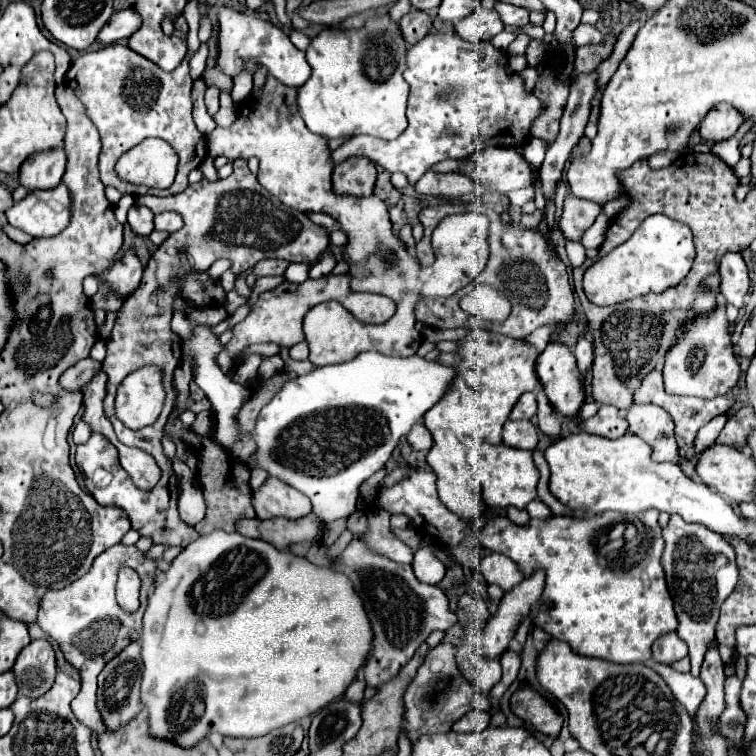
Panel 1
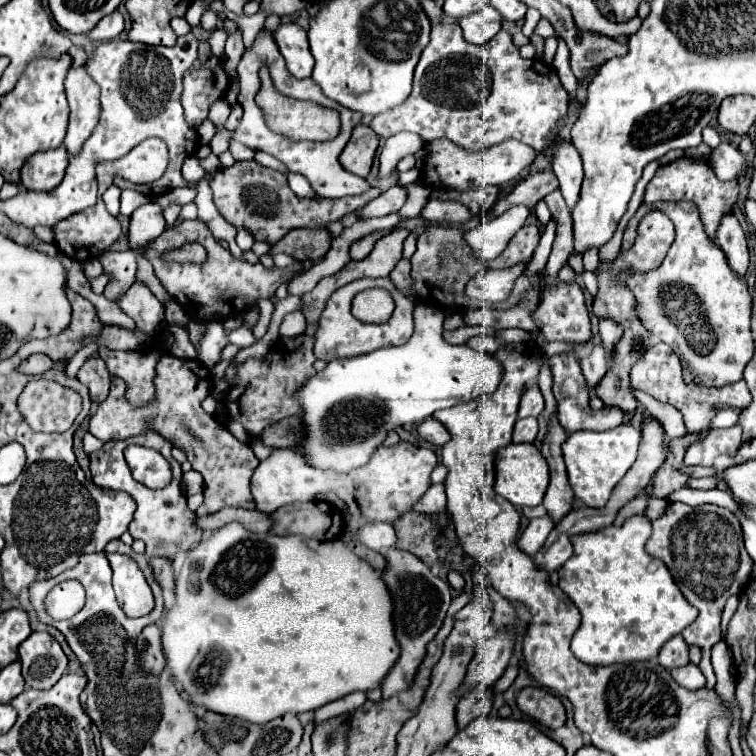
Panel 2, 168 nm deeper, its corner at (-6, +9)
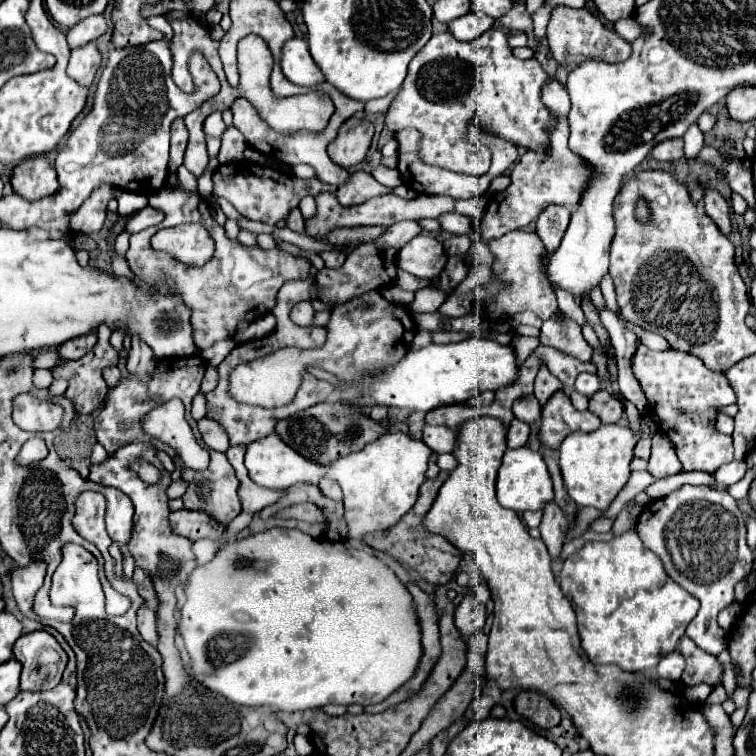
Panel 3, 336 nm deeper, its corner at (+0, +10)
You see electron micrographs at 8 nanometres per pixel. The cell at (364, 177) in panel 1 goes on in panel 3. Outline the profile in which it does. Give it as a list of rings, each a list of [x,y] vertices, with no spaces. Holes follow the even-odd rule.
[[[353,116],[343,124],[337,140],[331,142],[329,156],[341,168],[357,166],[359,162],[365,160],[371,140],[373,140],[373,124],[361,116]]]

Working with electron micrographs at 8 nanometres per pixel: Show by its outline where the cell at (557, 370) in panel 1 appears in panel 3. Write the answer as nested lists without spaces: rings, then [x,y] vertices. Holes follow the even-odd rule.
[[[565,390],[555,392],[555,396],[547,400],[541,418],[539,438],[549,448],[559,448],[561,440],[571,432],[593,432],[601,426],[599,416],[593,416],[593,412],[577,412]]]

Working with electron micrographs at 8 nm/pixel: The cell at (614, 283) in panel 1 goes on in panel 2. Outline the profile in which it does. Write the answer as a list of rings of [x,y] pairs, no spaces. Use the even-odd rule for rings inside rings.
[[[689,201],[641,203],[623,231],[623,249],[635,243],[637,225],[651,209],[663,211],[675,223],[675,241],[659,269],[627,275],[625,279],[639,305],[637,317],[651,335],[671,345],[683,359],[687,383],[721,387],[743,379],[743,369],[755,353],[751,335],[753,297],[749,287],[733,273],[721,247],[705,233],[699,211]]]

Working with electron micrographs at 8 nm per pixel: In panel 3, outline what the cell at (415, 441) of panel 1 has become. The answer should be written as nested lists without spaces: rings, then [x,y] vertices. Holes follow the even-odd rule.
[[[425,424],[425,428],[423,428],[423,442],[437,454],[453,452],[453,448],[455,448],[455,430],[447,428],[447,426]]]

